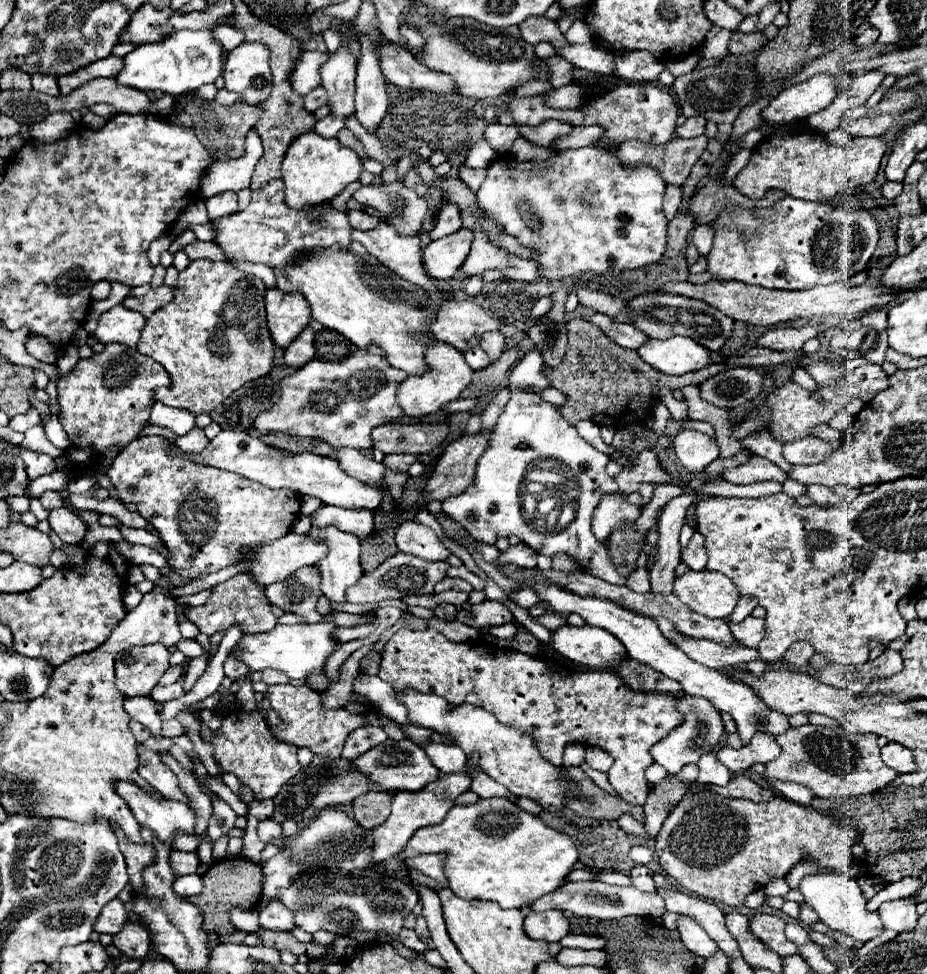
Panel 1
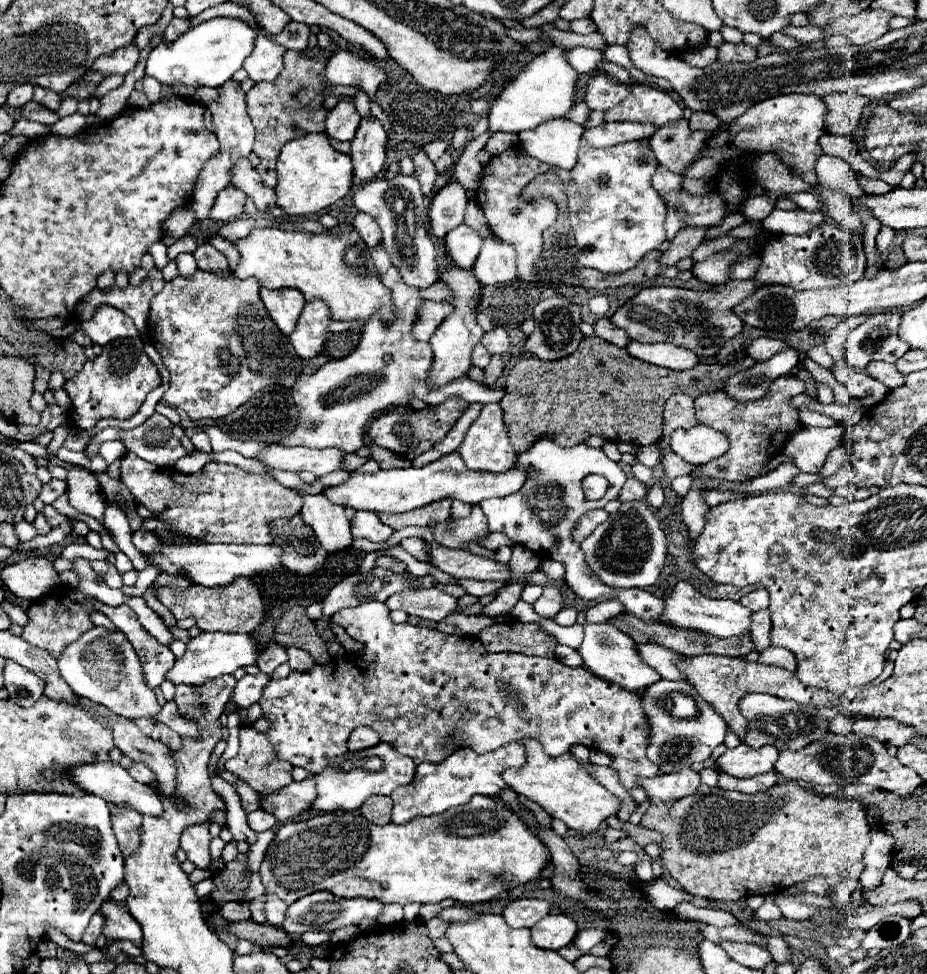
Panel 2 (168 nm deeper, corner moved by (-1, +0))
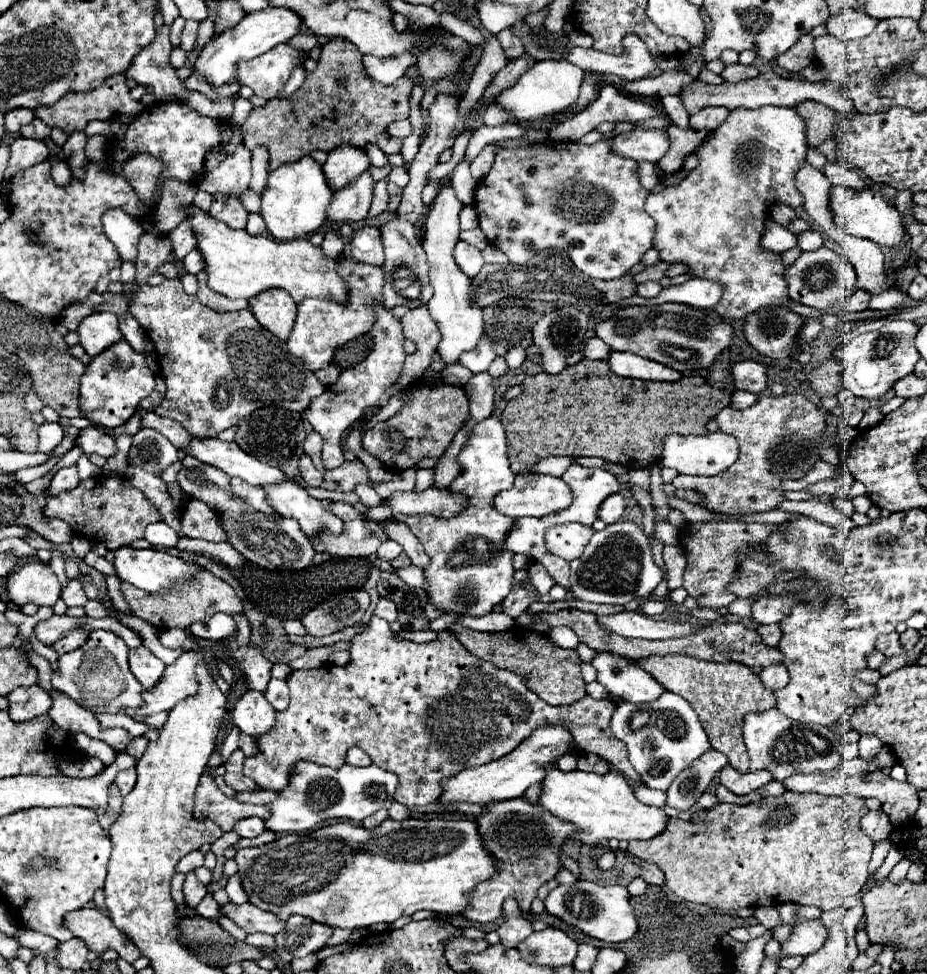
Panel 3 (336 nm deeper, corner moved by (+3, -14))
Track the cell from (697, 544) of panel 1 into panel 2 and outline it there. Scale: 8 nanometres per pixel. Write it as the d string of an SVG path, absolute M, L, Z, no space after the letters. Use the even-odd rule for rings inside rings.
M783 376L771 382L767 388L767 394L759 400L753 402L739 402L729 398L725 392L713 392L713 394L703 394L695 398L695 412L699 424L713 426L723 432L728 437L731 448L727 454L701 464L695 468L691 474L693 482L685 498L681 500L681 517L688 527L689 537L696 540L705 524L705 514L709 510L707 502L703 500L703 494L709 488L717 488L723 482L749 482L761 474L767 472L767 466L773 456L781 454L781 446L797 432L801 430L801 420L799 420L799 410L791 406L791 398L797 394L805 392L805 382L797 380L793 376ZM705 480L711 480L713 484L705 484Z

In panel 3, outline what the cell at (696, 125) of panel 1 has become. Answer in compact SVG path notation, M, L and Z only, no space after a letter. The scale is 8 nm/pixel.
M707 108L707 110L701 110L699 114L693 114L689 124L691 124L691 130L713 132L725 122L727 116L729 116L729 112L723 108Z

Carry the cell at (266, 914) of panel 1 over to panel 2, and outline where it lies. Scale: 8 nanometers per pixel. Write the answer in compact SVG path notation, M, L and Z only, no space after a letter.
M265 894L265 916L267 916L267 922L273 924L273 926L281 926L283 918L285 918L285 910L287 910L287 904L283 900L279 900L279 896L271 896L271 894Z

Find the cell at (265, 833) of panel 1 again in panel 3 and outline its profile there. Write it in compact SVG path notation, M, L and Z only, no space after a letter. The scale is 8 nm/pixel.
M243 818L243 820L235 822L233 830L235 830L239 836L243 836L243 838L255 838L255 836L263 834L263 832L267 830L267 826L265 826L265 822L259 820L259 818Z

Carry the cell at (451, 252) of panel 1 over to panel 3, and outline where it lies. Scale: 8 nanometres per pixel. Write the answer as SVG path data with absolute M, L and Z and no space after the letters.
M457 242L457 244L455 244L455 250L453 250L453 256L455 256L457 266L459 266L459 268L463 270L463 274L467 274L469 278L477 276L477 274L481 272L483 264L485 264L481 252L479 252L475 246L467 244L467 242Z

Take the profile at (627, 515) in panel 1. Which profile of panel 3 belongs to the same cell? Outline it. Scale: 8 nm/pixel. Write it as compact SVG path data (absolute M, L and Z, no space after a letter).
M575 522L573 524L559 524L559 526L553 526L547 530L545 544L555 556L571 562L583 554L591 536L593 536L591 526L575 524Z

